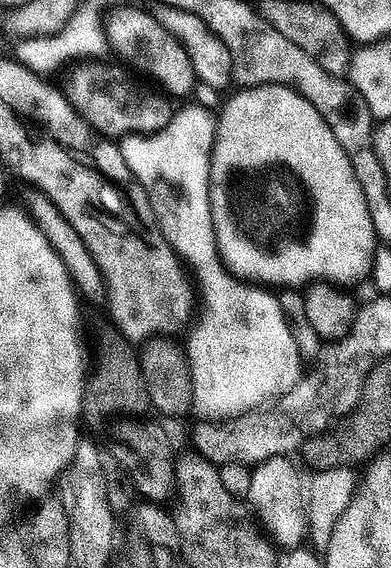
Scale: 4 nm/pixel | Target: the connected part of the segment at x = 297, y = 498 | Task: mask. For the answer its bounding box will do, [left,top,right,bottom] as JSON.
[246,456,308,548]

